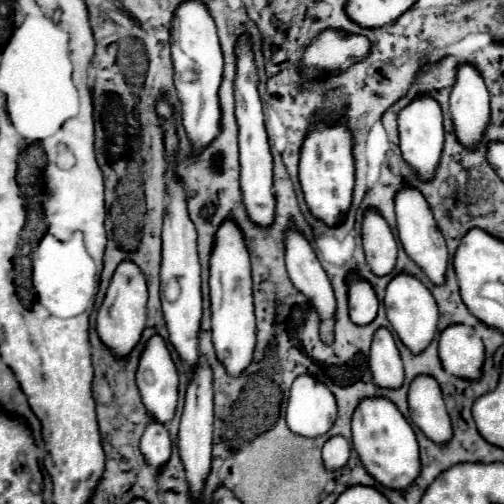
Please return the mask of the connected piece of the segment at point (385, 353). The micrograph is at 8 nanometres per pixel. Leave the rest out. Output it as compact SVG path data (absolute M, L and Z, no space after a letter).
M380 327L376 331L368 363L370 363L370 371L372 371L372 381L378 387L400 389L400 385L404 383L402 361L400 361L400 353L398 353L396 343L388 329Z

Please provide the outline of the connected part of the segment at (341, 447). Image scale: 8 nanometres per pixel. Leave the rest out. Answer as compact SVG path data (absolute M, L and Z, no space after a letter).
M332 437L326 441L324 449L322 449L322 459L328 471L338 471L348 463L350 457L350 445L344 437Z

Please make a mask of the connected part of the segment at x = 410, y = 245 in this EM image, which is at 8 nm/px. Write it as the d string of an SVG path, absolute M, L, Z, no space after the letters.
M404 187L396 195L396 219L398 219L398 237L400 237L402 247L408 253L408 257L428 275L428 279L432 283L436 283L436 285L444 283L444 275L446 275L446 267L448 267L446 241L444 241L440 229L436 227L430 205L426 203L426 199L422 197L422 193L418 189Z

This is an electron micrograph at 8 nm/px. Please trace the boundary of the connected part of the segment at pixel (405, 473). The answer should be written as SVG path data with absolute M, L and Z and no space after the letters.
M384 397L360 401L352 417L352 443L360 455L364 469L384 487L394 491L406 491L416 475L420 475L418 441L410 423L402 417L396 405Z

